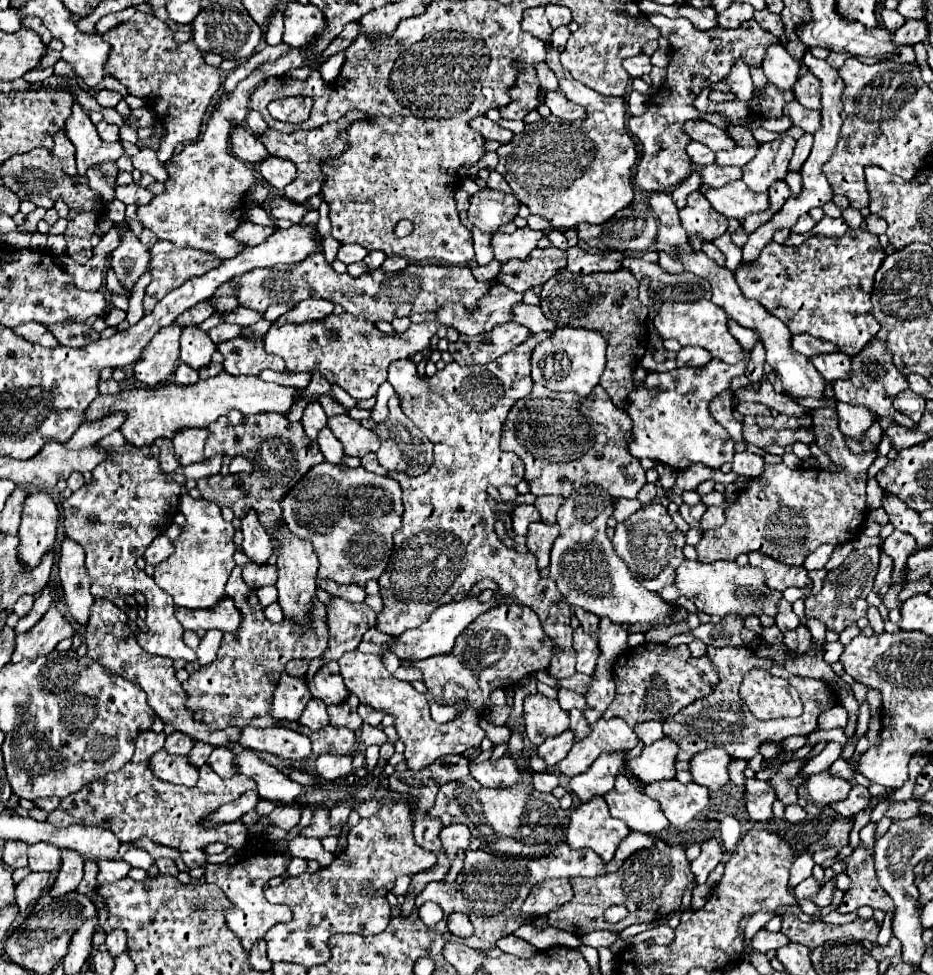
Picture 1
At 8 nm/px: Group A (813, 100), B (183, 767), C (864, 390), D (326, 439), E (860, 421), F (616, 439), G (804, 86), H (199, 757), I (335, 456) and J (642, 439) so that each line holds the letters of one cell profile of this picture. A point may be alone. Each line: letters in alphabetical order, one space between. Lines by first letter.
A G
B
C
D I
E
F
H
J

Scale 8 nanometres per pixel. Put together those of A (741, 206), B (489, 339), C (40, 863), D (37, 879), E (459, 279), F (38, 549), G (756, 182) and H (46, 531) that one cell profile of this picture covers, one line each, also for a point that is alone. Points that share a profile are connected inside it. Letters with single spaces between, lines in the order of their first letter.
A
B
C
D
E
F H
G

